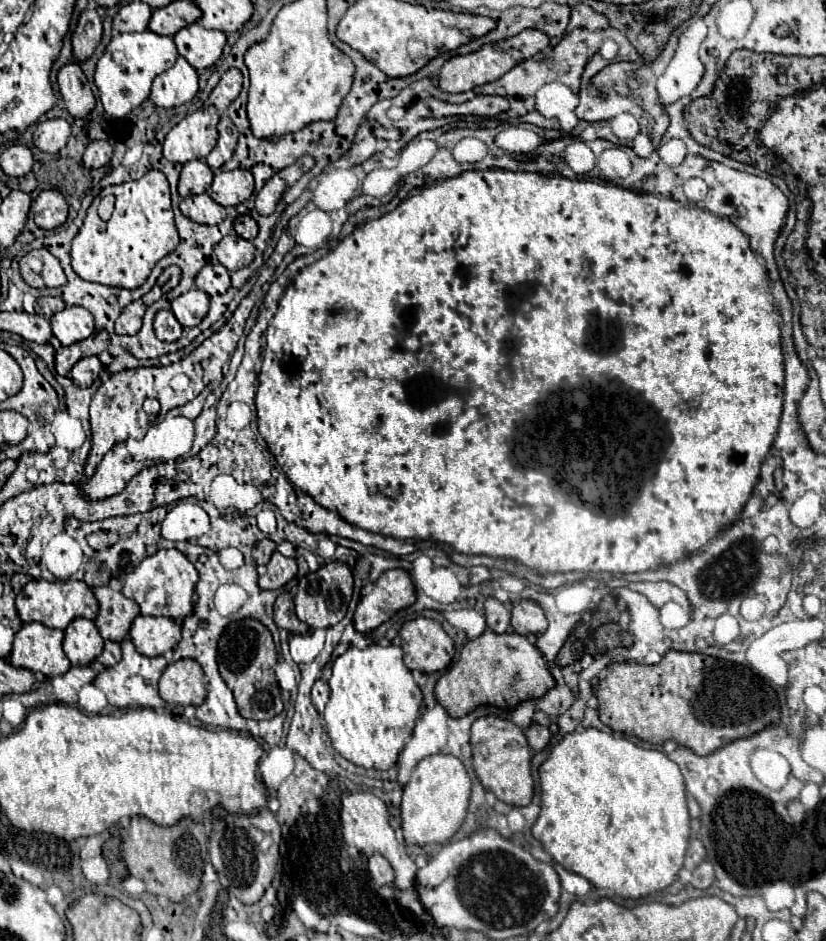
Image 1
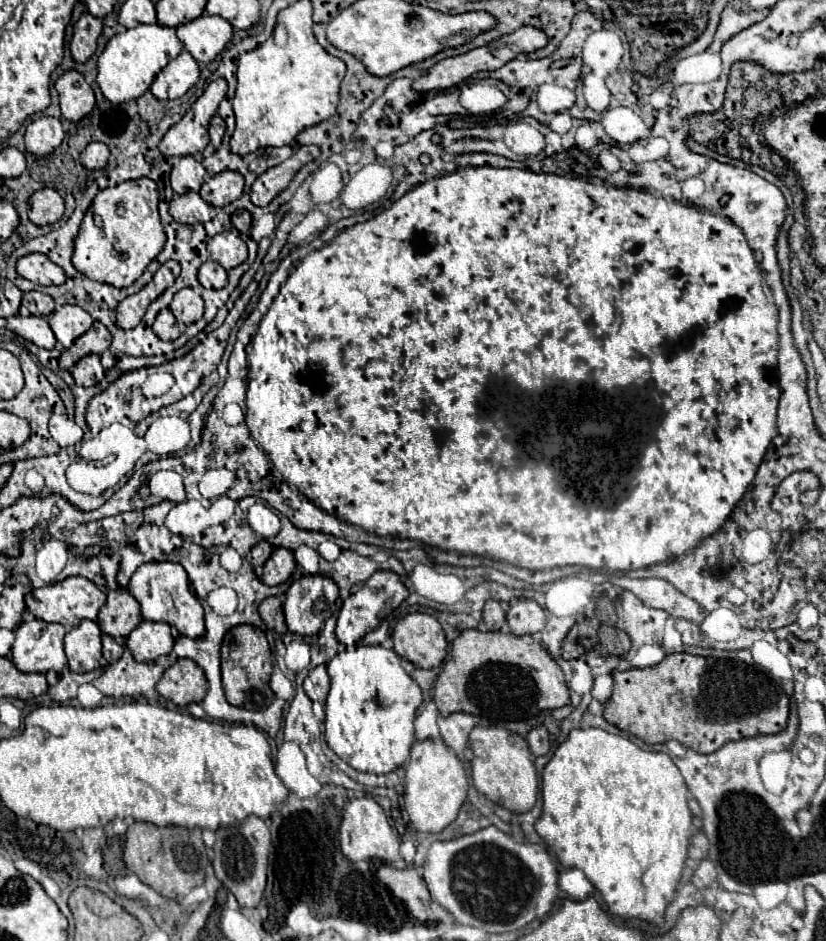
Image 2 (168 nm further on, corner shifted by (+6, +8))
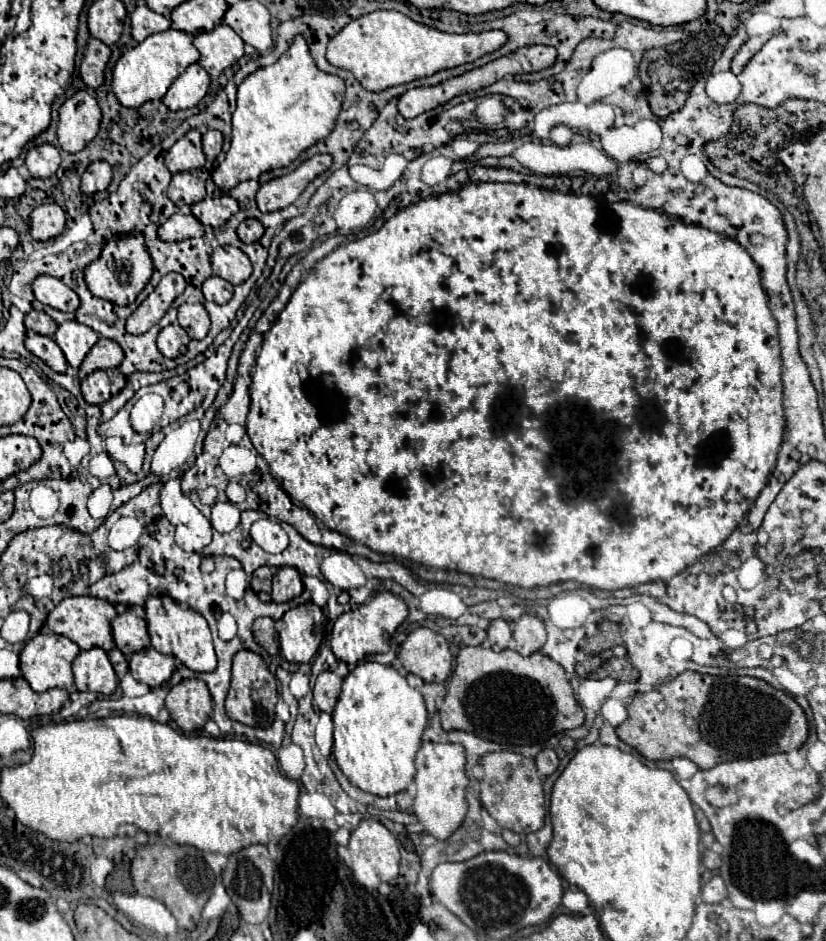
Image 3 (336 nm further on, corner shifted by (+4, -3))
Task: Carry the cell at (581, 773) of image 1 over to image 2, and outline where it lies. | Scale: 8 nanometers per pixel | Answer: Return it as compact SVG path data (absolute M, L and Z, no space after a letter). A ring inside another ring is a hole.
M573 729L569 733L569 737L565 739L565 743L561 743L555 751L555 755L551 757L551 761L547 763L547 767L543 769L543 815L541 819L535 823L535 831L541 835L541 839L547 843L547 847L557 855L559 863L563 867L573 867L573 869L581 869L585 873L585 877L593 883L593 887L601 893L601 897L605 899L609 911L625 921L625 919L641 919L647 921L651 925L663 925L665 923L665 909L667 905L675 899L677 893L677 885L681 881L681 873L685 867L685 859L687 859L687 849L689 849L689 841L693 835L693 815L689 811L687 805L687 785L677 769L677 765L673 763L673 759L665 753L651 753L651 751L643 751L639 749L635 743L631 743L627 737L621 735L611 735L603 729Z

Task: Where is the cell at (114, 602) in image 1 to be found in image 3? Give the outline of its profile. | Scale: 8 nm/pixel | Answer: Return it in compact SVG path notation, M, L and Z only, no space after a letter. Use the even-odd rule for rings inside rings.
M125 610L117 614L115 620L111 622L111 630L115 646L125 656L151 646L151 640L147 636L147 624L135 610Z

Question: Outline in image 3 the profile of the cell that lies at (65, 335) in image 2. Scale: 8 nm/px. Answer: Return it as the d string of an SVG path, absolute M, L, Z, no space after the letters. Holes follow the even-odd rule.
M67 320L63 324L59 324L57 332L55 332L55 342L59 344L59 348L63 350L67 362L77 370L85 358L85 354L91 350L91 346L97 342L97 334L75 320Z

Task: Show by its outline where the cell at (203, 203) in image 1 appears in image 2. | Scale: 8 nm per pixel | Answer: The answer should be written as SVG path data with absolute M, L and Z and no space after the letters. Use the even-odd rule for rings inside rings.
M185 193L169 203L169 215L177 223L197 225L197 223L207 223L213 217L213 207L205 203L199 193Z

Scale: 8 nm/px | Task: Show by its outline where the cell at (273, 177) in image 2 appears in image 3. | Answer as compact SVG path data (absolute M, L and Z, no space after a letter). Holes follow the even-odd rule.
M315 154L313 158L305 160L291 174L285 174L281 178L273 178L273 180L265 182L255 196L257 208L261 212L275 212L275 210L287 208L289 204L293 204L299 198L303 188L311 180L315 180L321 172L325 172L329 166L331 166L329 154Z

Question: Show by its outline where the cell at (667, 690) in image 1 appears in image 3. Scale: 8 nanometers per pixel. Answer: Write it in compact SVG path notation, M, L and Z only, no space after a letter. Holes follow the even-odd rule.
M687 670L651 692L635 694L627 704L627 712L627 720L615 728L625 744L633 746L647 760L685 756L703 770L723 760L797 750L809 732L801 706L787 692L751 676L735 676L735 684L727 684L723 676Z

